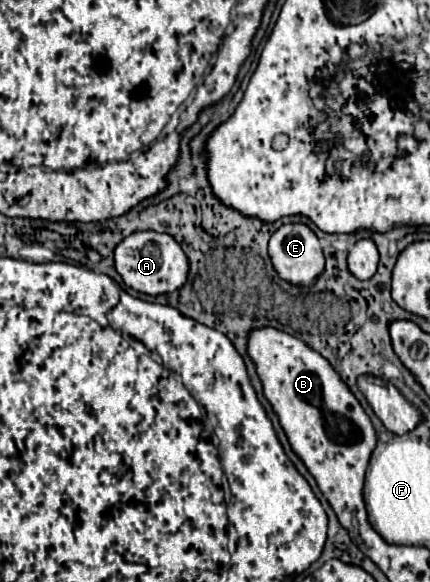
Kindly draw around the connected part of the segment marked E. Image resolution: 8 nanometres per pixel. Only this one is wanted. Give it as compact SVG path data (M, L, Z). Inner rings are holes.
M305 224L281 226L269 240L269 258L271 258L273 270L279 274L279 278L291 282L293 286L303 286L303 288L313 286L325 268L325 258L323 258L319 240Z

